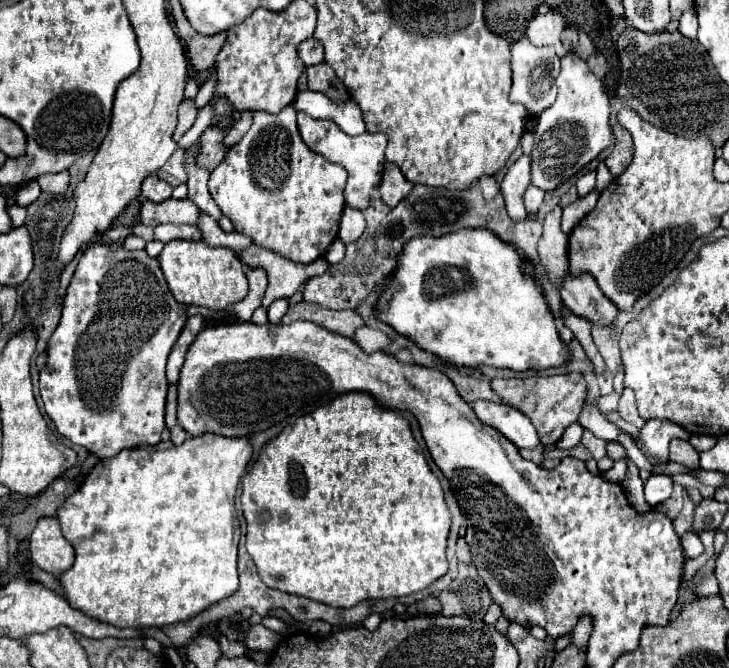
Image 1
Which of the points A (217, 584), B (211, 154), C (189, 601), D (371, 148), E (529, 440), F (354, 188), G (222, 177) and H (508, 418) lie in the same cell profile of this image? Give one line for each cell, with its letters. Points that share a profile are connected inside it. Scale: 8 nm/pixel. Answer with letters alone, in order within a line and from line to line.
A C
B
D F
E H
G

